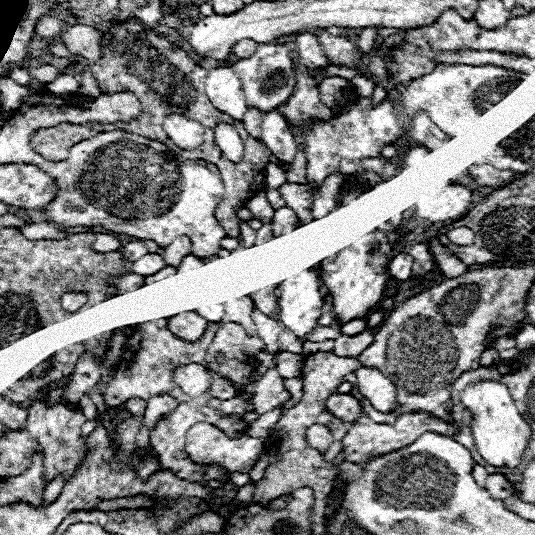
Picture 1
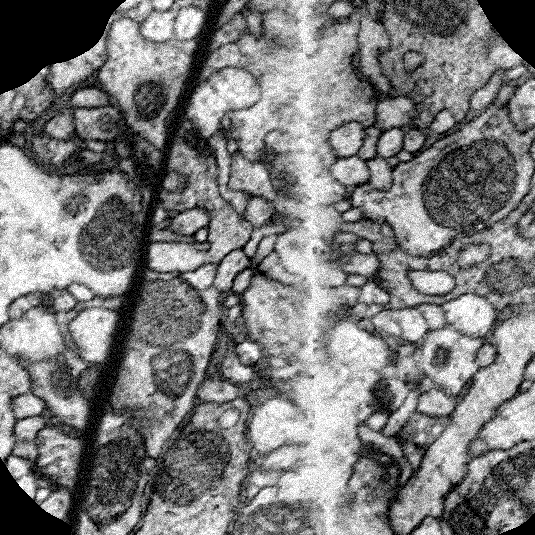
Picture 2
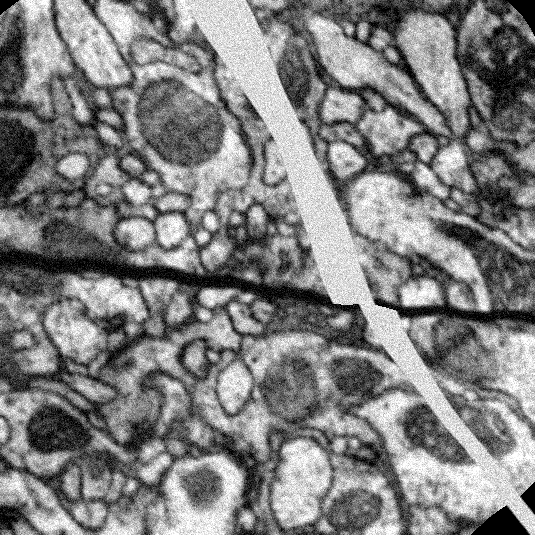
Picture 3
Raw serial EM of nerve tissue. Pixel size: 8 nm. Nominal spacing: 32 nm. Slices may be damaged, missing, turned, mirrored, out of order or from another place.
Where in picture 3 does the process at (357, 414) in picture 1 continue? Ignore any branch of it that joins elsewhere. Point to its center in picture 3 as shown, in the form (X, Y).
(194, 360)

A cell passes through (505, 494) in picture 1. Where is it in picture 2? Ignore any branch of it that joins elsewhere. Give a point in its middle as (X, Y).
(61, 299)

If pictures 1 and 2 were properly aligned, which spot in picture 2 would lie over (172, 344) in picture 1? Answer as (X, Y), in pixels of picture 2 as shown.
(340, 115)

